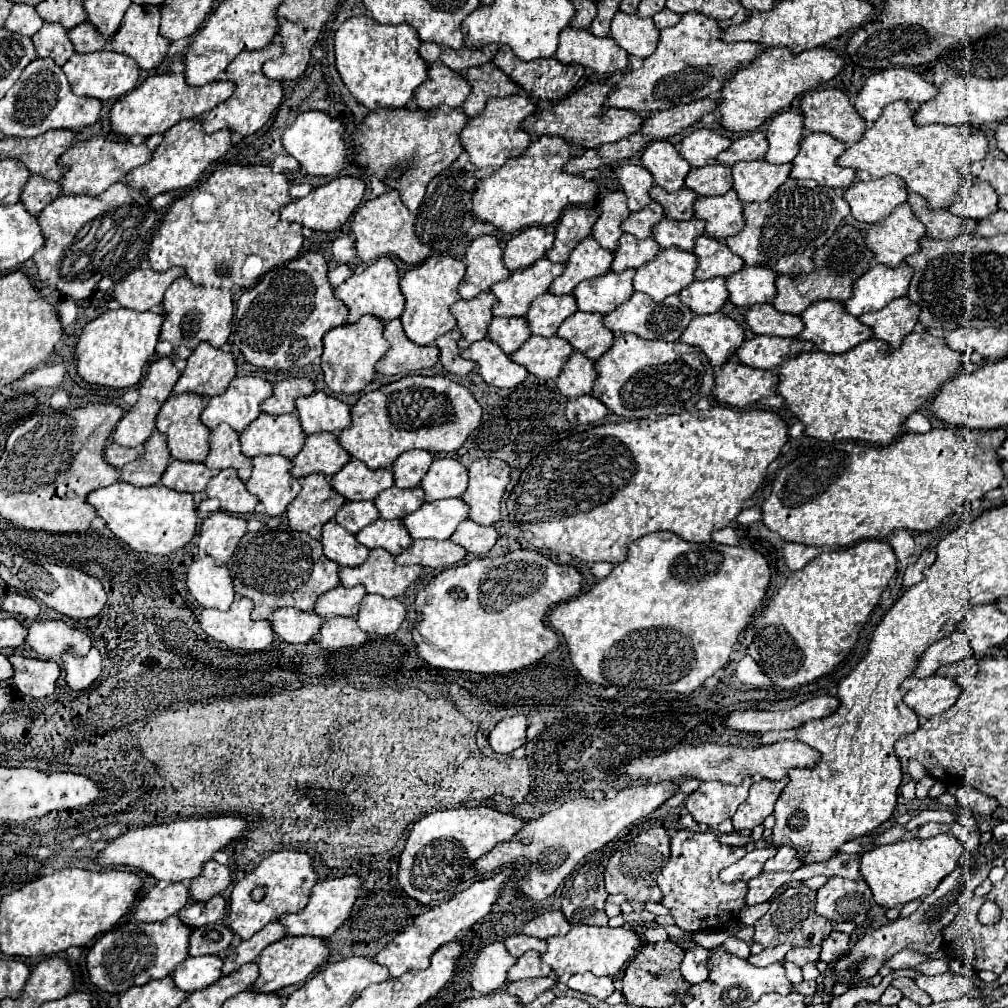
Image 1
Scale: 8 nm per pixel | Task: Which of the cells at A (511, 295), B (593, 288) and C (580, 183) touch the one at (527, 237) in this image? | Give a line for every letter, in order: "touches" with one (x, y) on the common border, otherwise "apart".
A: touches (528, 265)
B: apart
C: touches (533, 226)

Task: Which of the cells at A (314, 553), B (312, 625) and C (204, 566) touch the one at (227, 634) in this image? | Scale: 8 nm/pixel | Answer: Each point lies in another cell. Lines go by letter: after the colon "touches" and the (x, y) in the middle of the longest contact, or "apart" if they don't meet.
A: touches (252, 608)
B: touches (271, 628)
C: touches (219, 609)

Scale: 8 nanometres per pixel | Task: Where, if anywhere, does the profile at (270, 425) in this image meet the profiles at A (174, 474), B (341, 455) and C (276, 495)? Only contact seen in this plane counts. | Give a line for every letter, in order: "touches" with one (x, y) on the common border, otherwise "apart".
A: apart
B: touches (300, 449)
C: touches (271, 454)

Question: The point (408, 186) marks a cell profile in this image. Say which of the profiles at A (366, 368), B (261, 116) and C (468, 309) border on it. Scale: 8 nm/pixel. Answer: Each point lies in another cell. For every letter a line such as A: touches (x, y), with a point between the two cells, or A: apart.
A: apart
B: apart
C: apart

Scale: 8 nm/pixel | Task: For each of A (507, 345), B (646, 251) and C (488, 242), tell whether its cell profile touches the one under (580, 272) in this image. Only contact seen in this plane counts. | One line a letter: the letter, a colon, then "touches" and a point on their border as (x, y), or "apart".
A: apart
B: touches (612, 261)
C: apart

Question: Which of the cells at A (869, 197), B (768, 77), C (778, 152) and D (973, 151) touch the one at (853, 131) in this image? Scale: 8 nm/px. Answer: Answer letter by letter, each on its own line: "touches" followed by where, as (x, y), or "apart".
A: apart
B: touches (809, 91)
C: touches (803, 120)
D: touches (860, 137)

